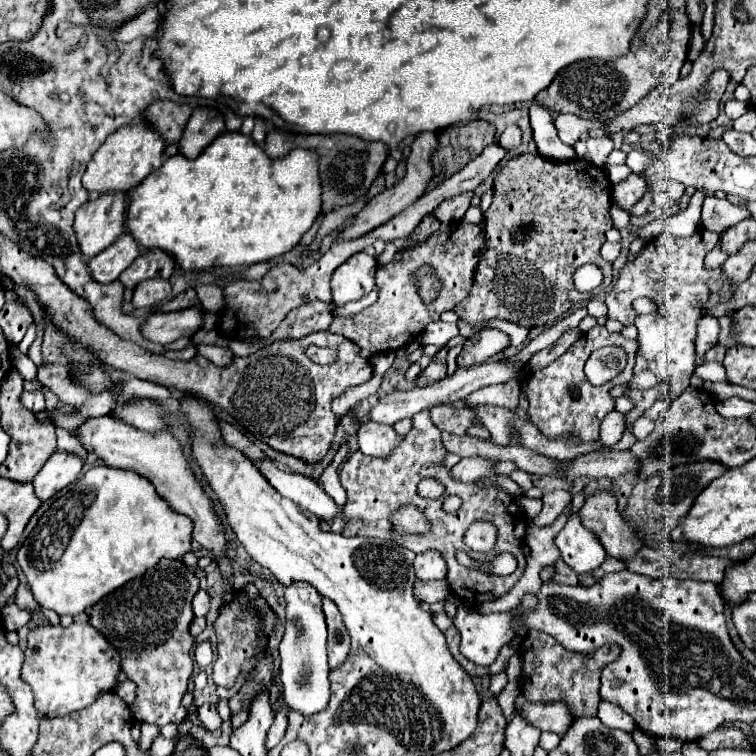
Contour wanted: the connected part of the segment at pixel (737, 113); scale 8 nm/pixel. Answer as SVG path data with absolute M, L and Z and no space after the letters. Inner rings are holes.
M734 98L724 104L724 114L726 114L730 120L740 118L740 116L746 114L748 110L750 110L750 104L748 104L748 102L738 102L738 100L734 100Z

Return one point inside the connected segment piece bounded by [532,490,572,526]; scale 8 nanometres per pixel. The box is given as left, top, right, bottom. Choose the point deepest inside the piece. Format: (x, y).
(554, 503)

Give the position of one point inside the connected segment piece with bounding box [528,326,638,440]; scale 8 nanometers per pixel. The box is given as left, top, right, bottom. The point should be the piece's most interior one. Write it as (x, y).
(561, 400)

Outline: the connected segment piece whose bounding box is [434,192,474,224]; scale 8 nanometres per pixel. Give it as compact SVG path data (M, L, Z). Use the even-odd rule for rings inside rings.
M466 192L466 194L460 194L460 196L454 196L452 200L444 200L436 210L434 210L434 216L444 222L444 224L450 224L450 222L456 222L464 216L464 212L468 210L470 206L470 200L472 200L472 192Z

